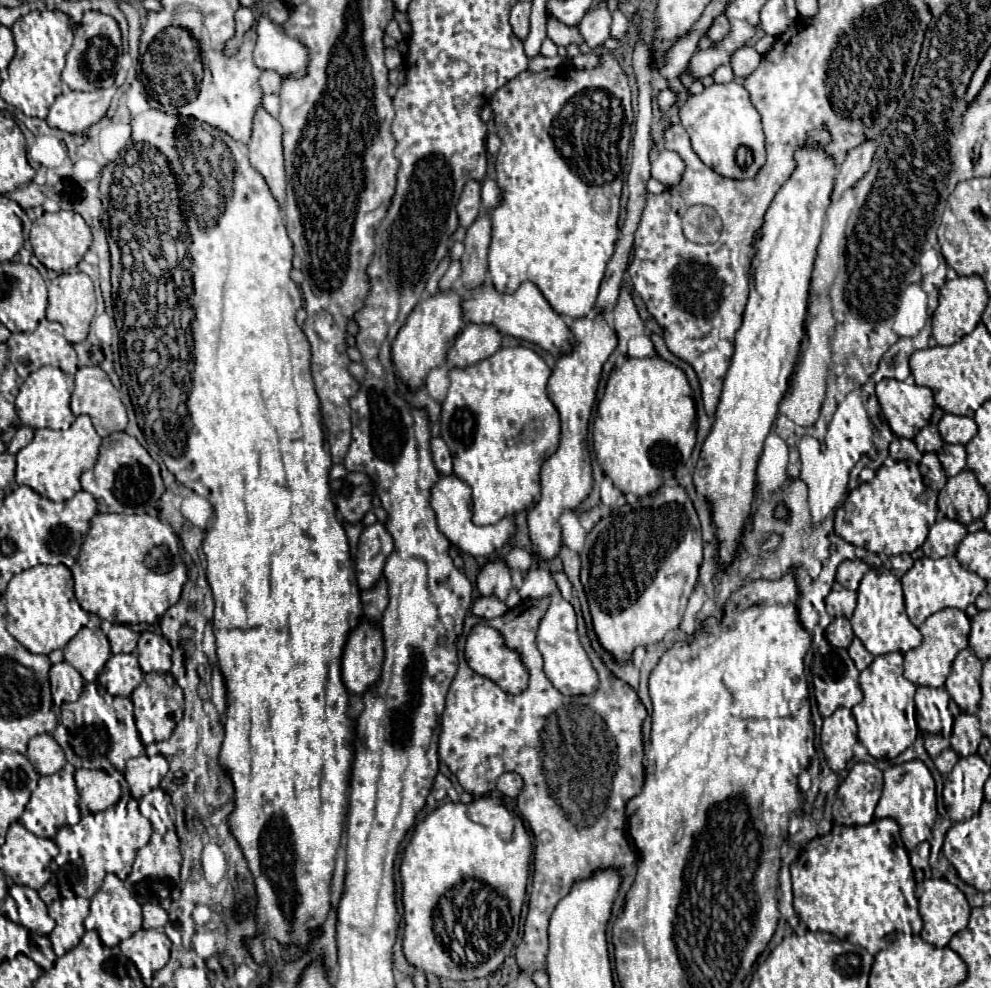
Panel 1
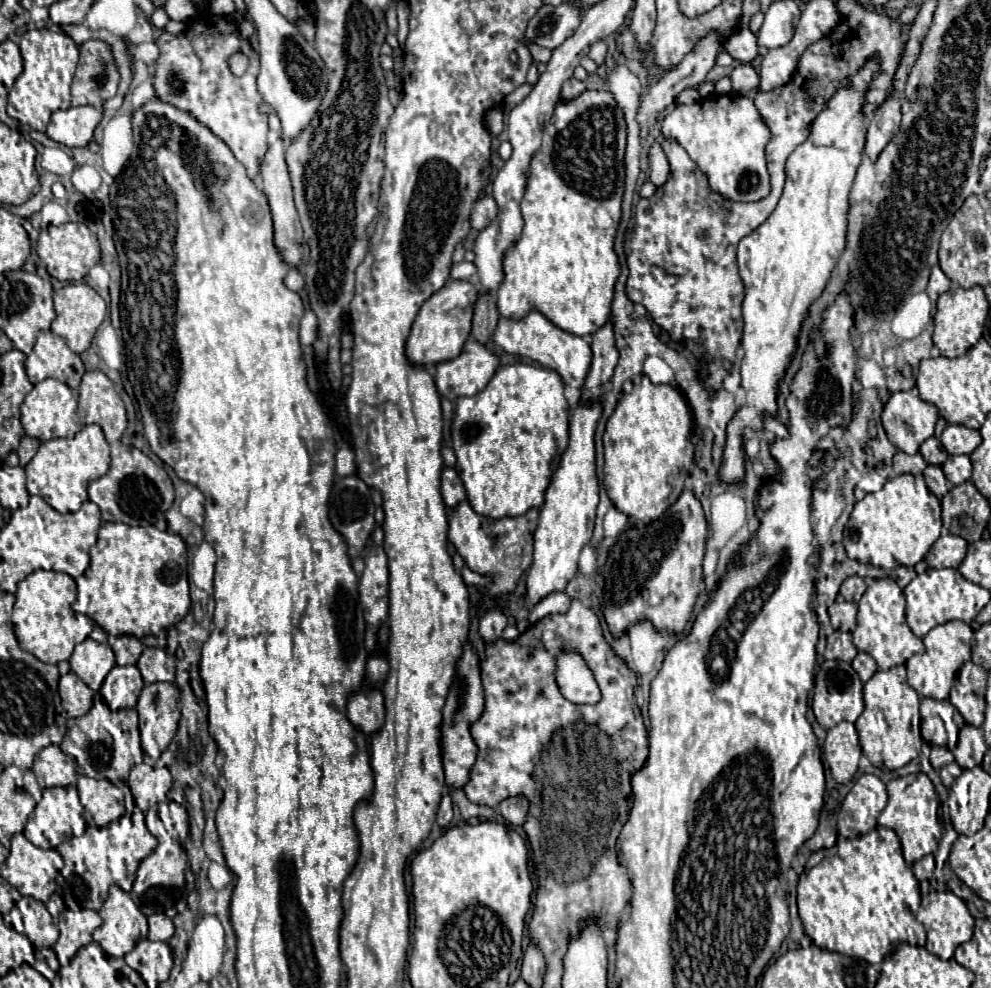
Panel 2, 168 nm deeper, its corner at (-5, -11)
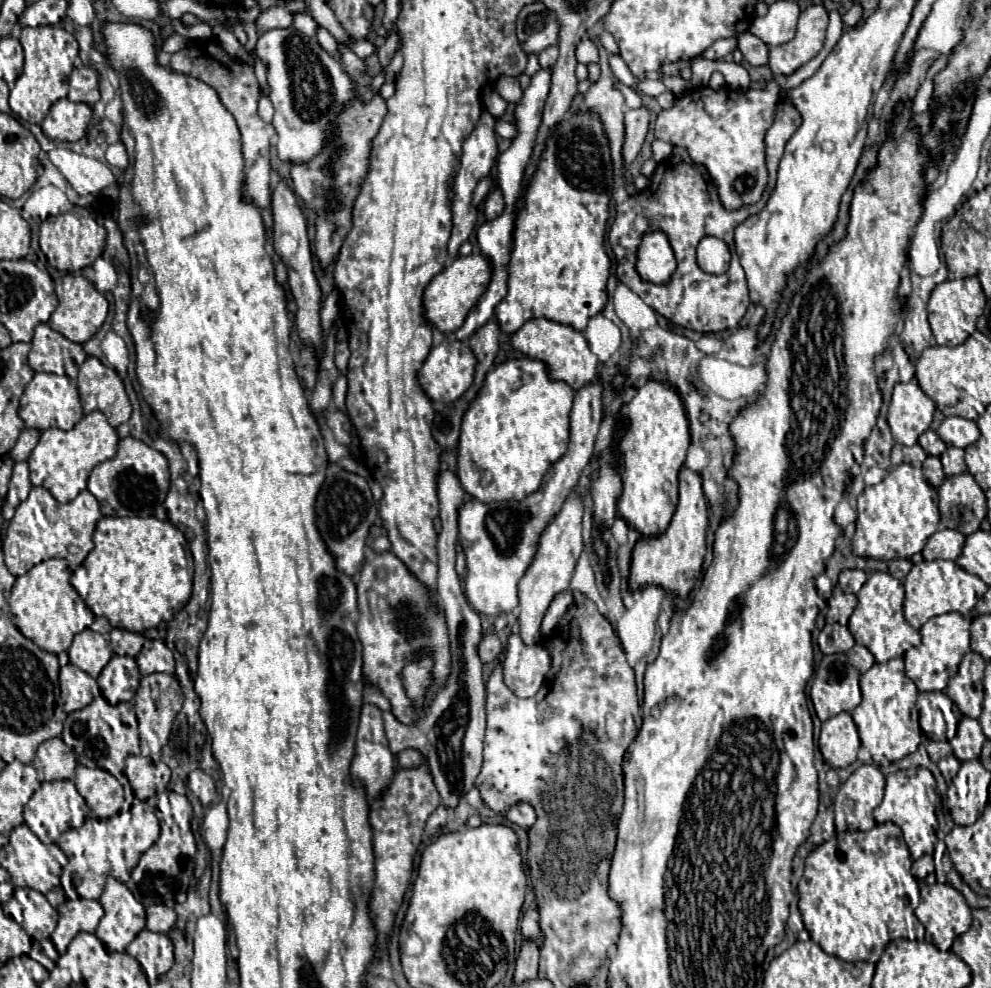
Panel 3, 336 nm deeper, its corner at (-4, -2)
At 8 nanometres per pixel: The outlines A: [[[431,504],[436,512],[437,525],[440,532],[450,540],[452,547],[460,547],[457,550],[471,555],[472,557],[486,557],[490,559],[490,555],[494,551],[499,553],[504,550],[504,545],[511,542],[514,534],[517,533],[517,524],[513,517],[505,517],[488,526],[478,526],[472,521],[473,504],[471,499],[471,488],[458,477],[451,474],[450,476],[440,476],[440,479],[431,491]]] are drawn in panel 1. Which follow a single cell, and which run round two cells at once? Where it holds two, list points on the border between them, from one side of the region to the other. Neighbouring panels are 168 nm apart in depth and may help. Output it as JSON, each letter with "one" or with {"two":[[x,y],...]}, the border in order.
{"A":"one"}

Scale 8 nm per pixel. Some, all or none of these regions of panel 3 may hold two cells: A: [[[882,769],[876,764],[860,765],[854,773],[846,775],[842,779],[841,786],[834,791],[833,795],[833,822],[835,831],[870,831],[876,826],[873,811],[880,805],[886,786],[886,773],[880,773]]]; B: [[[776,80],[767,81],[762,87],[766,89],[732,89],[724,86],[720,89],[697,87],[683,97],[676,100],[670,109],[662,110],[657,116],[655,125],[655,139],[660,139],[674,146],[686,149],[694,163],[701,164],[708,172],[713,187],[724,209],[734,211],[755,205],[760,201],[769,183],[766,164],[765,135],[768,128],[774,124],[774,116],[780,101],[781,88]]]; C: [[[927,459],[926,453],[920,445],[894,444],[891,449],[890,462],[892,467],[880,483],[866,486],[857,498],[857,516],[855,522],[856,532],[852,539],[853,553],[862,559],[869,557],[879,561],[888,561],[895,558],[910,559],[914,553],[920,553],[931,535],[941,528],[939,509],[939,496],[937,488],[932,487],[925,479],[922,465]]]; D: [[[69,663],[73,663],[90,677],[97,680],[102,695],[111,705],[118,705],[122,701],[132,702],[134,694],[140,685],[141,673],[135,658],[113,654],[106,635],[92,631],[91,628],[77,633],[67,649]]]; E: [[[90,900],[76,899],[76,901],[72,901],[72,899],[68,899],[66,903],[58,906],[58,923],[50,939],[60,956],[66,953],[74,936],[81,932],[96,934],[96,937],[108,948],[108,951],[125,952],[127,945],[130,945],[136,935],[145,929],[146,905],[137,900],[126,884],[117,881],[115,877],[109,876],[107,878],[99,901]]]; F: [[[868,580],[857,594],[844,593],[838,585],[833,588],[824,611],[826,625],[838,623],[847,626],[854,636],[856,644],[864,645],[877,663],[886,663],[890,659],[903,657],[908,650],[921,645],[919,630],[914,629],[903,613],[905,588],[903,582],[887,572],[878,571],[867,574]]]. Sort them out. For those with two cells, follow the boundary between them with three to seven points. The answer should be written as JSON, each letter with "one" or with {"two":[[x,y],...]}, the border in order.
{"A":"one","B":"one","C":{"two":[[892,467],[906,462],[921,468]]},"D":{"two":[[113,654],[103,667],[96,679]]},"E":{"two":[[99,901],[103,914],[95,927],[95,933]]},"F":{"two":[[857,594],[857,603],[848,618],[847,625]]}}

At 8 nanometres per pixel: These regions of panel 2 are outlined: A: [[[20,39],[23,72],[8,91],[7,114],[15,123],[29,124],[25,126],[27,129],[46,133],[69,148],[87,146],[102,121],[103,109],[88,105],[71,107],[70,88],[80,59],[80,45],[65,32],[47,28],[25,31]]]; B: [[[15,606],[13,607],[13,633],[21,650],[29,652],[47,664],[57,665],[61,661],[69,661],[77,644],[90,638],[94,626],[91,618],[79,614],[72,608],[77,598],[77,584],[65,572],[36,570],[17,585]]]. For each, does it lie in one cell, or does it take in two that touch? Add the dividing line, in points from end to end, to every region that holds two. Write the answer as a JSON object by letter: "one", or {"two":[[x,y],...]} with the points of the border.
{"A":{"two":[[70,107],[57,109],[49,117],[46,132]]},"B":"one"}

